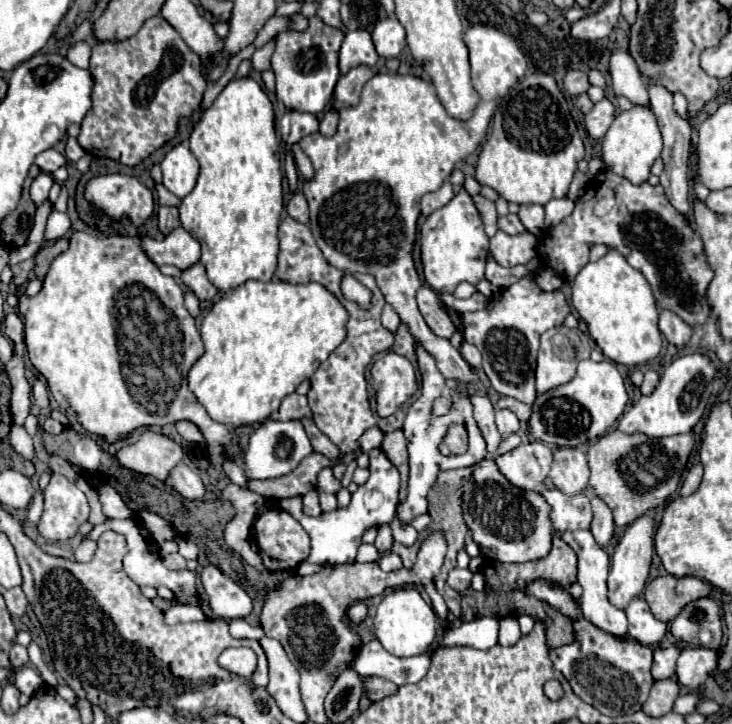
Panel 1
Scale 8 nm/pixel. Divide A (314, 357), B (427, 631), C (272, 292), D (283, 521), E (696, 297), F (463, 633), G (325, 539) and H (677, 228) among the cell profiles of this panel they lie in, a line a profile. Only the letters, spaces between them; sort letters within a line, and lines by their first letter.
A C
B
D
E H
F
G

